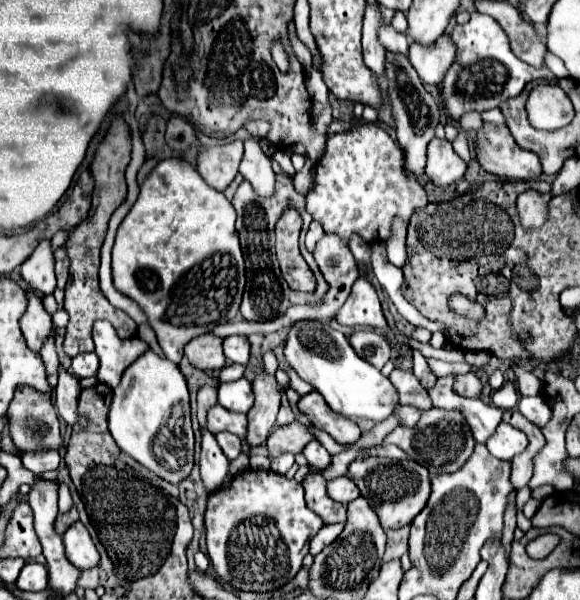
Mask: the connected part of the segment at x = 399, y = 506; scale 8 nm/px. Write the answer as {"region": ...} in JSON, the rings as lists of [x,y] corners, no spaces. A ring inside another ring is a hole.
{"region":[[[384,457],[354,459],[354,463],[350,463],[348,477],[358,485],[360,493],[374,507],[384,529],[400,529],[412,523],[412,519],[424,509],[430,497],[428,469],[412,459],[406,459],[406,461],[384,459]]]}

